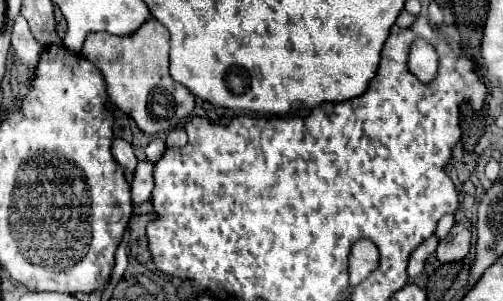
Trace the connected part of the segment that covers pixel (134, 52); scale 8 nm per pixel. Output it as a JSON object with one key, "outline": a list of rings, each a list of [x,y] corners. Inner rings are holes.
{"outline":[[[150,18],[140,30],[124,38],[104,32],[88,34],[82,46],[82,56],[104,74],[110,104],[128,114],[150,136],[176,128],[194,110],[194,96],[168,74],[168,50],[170,34],[156,18]]]}

